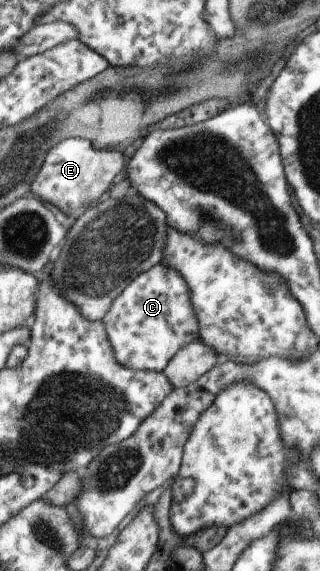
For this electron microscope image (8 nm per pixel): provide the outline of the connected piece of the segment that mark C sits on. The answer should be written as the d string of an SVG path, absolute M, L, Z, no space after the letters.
M161 262L127 284L102 321L116 360L135 371L163 372L180 348L199 338L198 319L185 278Z

